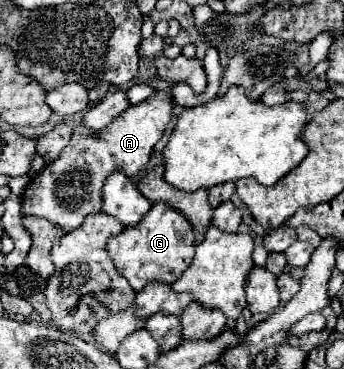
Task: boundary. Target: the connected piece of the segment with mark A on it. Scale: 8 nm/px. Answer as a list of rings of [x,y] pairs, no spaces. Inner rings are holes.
[[[158,91],[150,101],[146,99],[138,105],[128,107],[106,129],[98,133],[90,133],[88,129],[84,129],[82,133],[74,133],[66,149],[60,153],[60,157],[50,165],[46,165],[44,171],[36,173],[26,185],[22,195],[22,217],[48,219],[66,233],[78,229],[84,217],[100,211],[102,185],[112,171],[120,171],[126,177],[132,177],[148,165],[152,149],[164,135],[170,119],[172,119],[172,99],[166,95],[166,91]],[[76,169],[82,175],[84,173],[88,175],[90,183],[86,185],[86,189],[84,181],[76,177]]]

